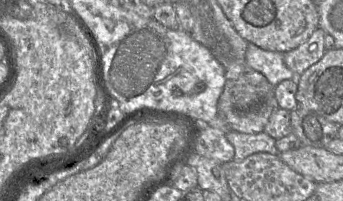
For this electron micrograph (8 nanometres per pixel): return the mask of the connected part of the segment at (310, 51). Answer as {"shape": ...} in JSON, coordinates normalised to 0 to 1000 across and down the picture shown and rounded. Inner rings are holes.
{"shape":[[[924,139],[901,194],[866,239],[828,264],[831,323],[860,363],[863,378],[886,363],[901,333],[921,318],[950,259],[945,229],[948,159]]]}

